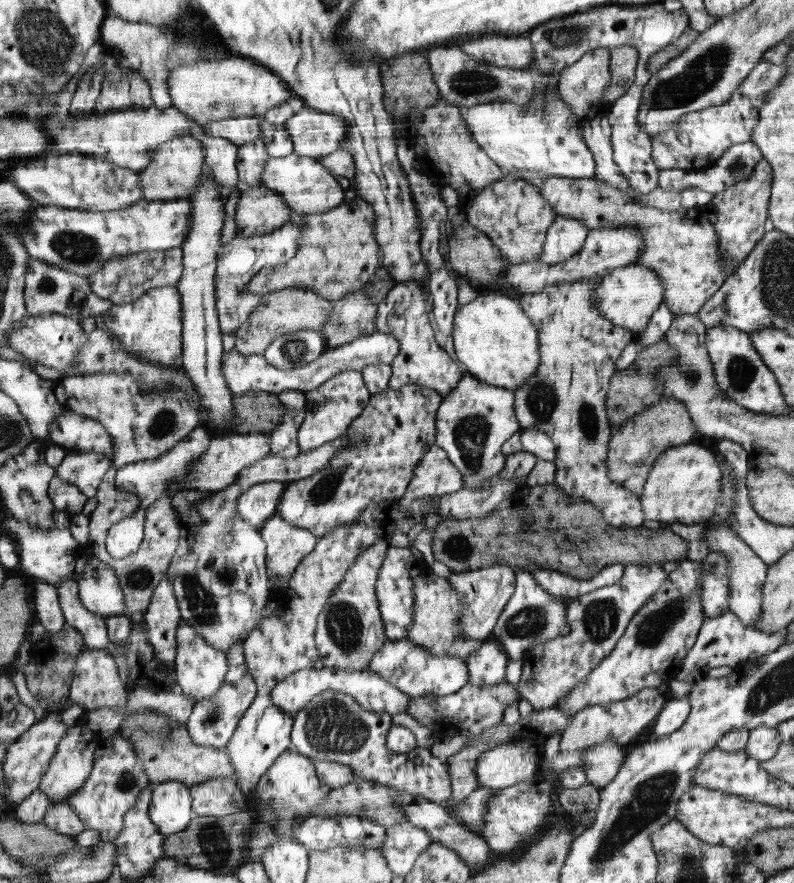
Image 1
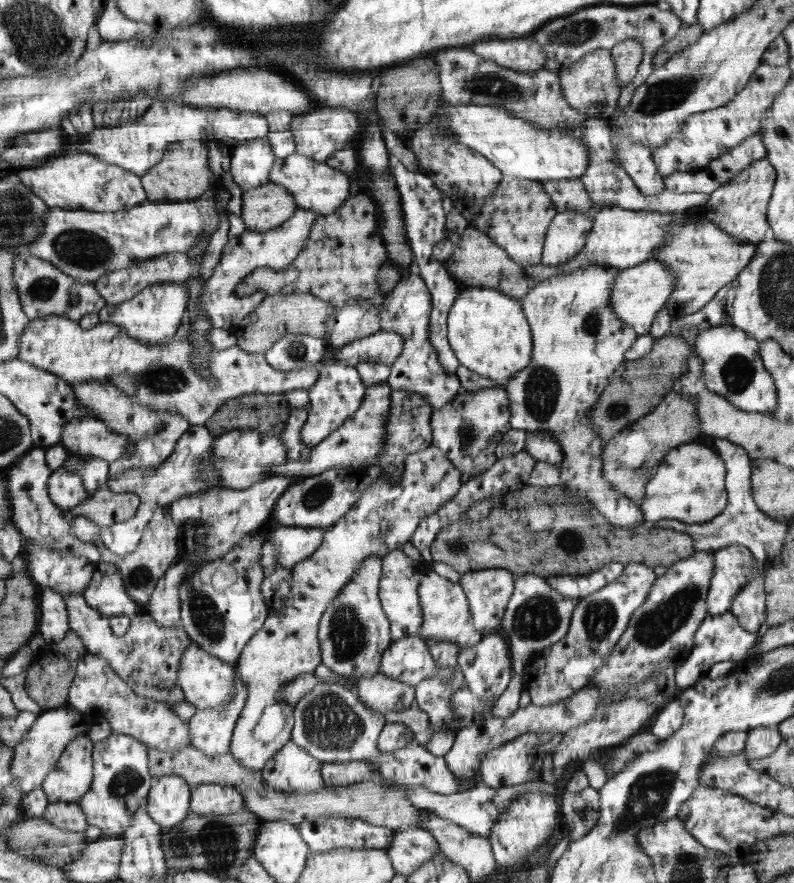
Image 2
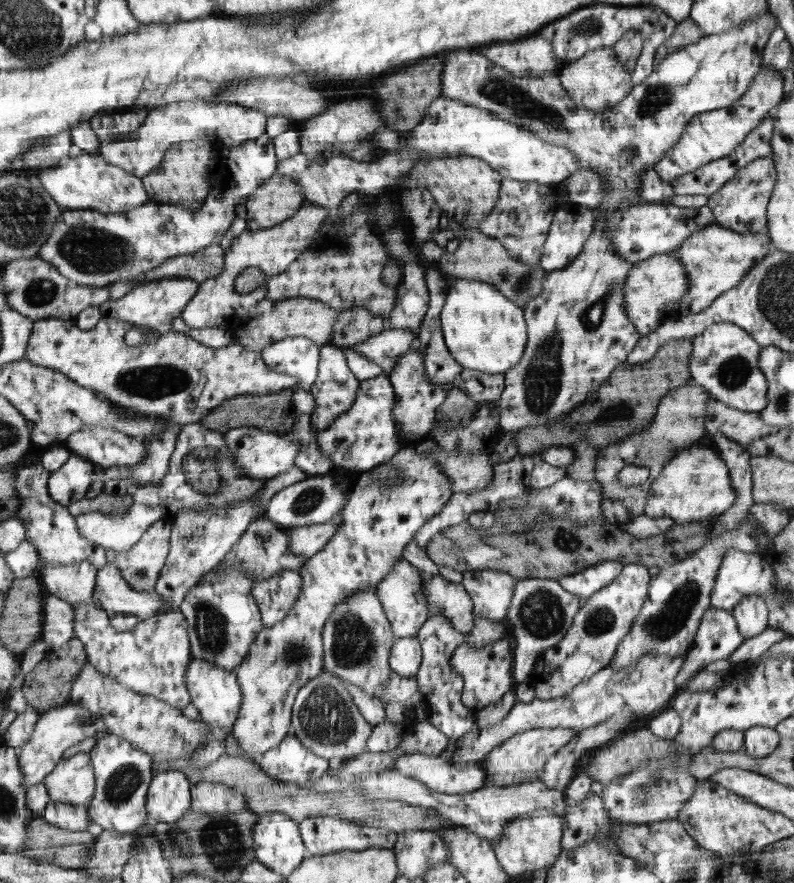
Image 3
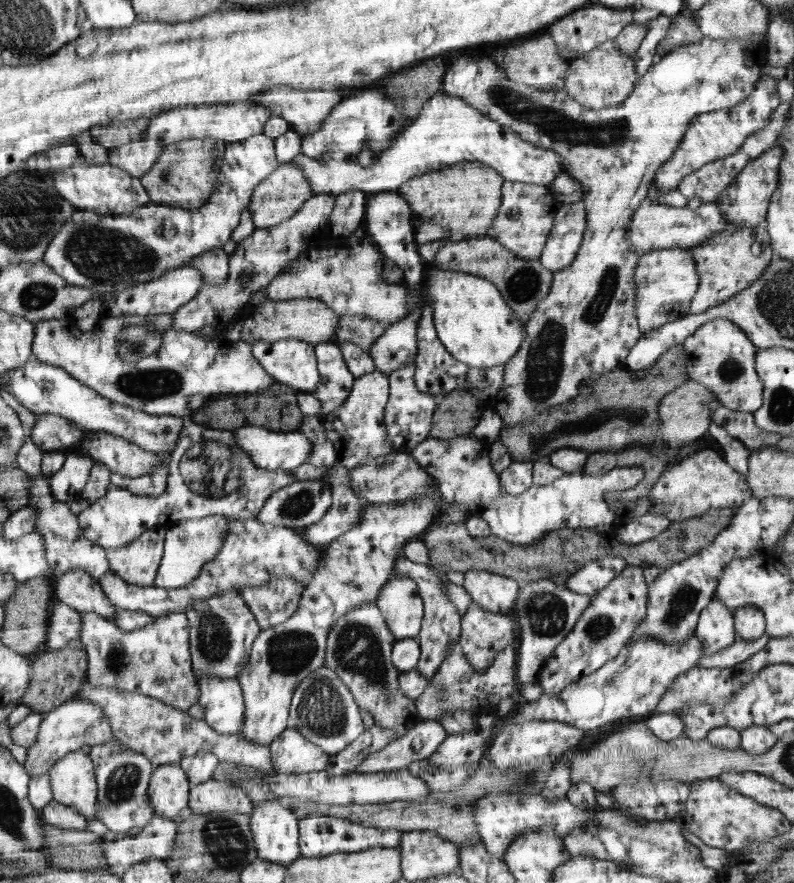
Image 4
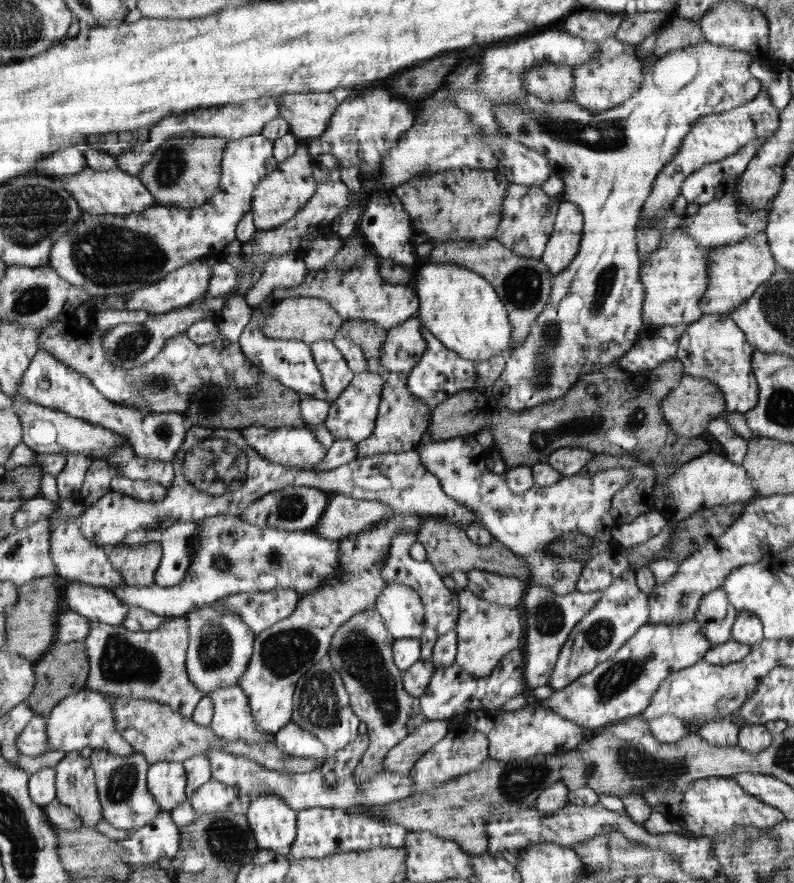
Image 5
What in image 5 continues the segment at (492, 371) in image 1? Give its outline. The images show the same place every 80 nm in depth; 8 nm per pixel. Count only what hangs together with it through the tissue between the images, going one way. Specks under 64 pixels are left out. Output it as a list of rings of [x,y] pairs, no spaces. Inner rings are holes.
[[[450,263],[421,264],[416,270],[416,294],[419,297],[417,316],[421,326],[427,328],[446,348],[457,352],[462,359],[477,363],[488,360],[491,356],[507,356],[511,348],[511,321],[507,309],[486,277],[461,265]]]

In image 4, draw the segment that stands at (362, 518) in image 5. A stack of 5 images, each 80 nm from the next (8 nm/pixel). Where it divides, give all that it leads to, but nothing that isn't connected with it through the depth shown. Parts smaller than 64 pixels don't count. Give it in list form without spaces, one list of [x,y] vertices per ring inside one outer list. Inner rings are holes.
[[[340,463],[332,466],[323,480],[331,484],[334,504],[318,523],[299,531],[304,542],[318,548],[326,548],[346,530],[350,531],[361,521],[363,512],[360,498],[355,495],[352,486],[348,486],[348,470]]]

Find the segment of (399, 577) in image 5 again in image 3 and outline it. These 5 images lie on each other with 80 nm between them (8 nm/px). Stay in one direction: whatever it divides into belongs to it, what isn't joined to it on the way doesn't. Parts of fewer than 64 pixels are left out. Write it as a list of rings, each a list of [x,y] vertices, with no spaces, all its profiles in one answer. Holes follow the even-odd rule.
[[[440,611],[428,615],[427,622],[415,636],[420,641],[422,649],[416,678],[421,691],[419,703],[425,706],[426,721],[433,724],[448,738],[458,739],[477,727],[475,711],[466,708],[461,701],[464,679],[451,669],[451,658],[466,638]]]

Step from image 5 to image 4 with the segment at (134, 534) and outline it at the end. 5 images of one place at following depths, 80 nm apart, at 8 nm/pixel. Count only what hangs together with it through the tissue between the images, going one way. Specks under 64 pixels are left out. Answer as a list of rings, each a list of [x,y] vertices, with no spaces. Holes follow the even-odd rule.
[[[210,515],[204,518],[179,520],[168,525],[162,531],[166,538],[162,564],[155,576],[157,587],[174,590],[182,589],[194,582],[203,570],[203,564],[215,559],[224,548],[224,538],[228,536],[227,524],[232,517],[224,515]]]

